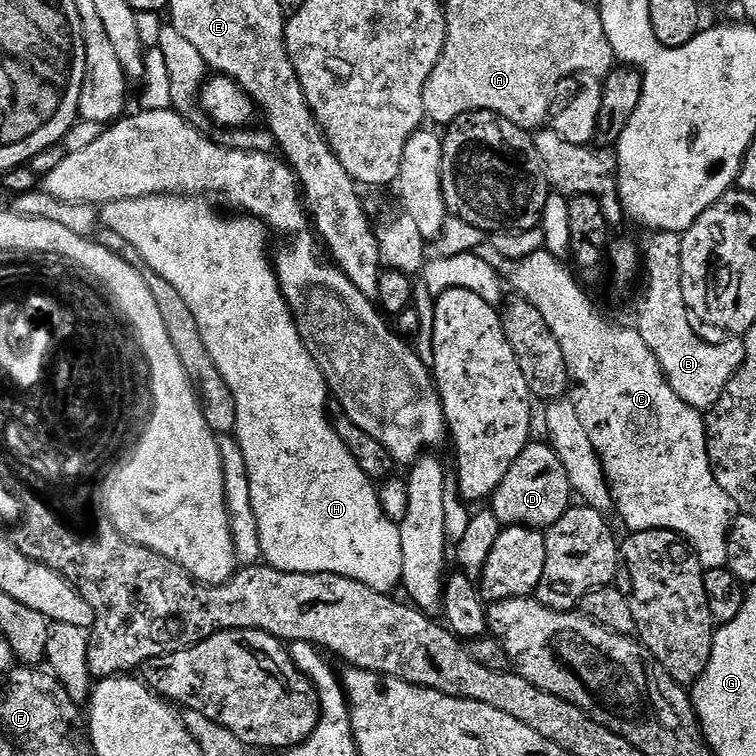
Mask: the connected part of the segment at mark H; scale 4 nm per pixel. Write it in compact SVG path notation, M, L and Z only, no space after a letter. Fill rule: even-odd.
M165 194L163 196L142 196L135 200L119 200L110 202L99 213L99 223L103 227L116 231L121 238L126 238L142 258L178 294L186 306L190 306L190 314L194 314L194 322L198 322L200 331L200 343L203 351L210 358L214 358L214 366L218 366L218 374L230 386L230 394L234 394L236 403L236 431L234 433L238 446L242 446L242 458L246 458L246 474L250 478L250 506L254 506L254 518L258 518L258 534L260 535L260 555L263 563L270 568L277 568L279 572L297 572L298 574L310 574L311 572L325 572L326 574L338 574L346 578L354 578L366 586L370 586L379 592L395 593L402 584L402 534L399 523L384 513L384 504L376 493L377 485L358 466L354 454L346 450L346 442L336 432L333 421L328 420L328 400L330 393L328 383L324 381L322 370L314 362L307 344L302 342L298 334L296 319L288 311L288 303L284 295L280 293L280 283L276 277L275 267L270 263L270 248L268 252L269 229L262 221L248 214L233 215L233 220L227 220L224 216L218 216L208 205L199 204L199 199L189 198L184 194Z

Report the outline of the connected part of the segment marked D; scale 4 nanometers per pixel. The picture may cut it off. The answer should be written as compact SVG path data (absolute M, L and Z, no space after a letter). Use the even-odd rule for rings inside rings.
M548 442L527 444L522 454L514 458L514 466L506 470L506 478L502 478L498 490L494 490L490 497L490 509L497 516L500 525L509 528L547 530L552 528L554 522L558 522L558 518L562 518L562 514L566 514L573 504L574 493L566 468L562 466L561 459Z

